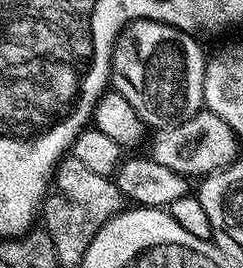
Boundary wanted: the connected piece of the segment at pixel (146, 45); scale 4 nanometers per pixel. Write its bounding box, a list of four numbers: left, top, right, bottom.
[111,19,207,128]

